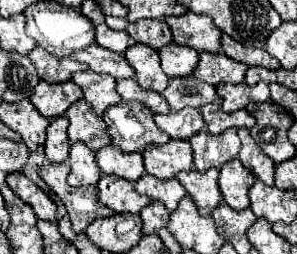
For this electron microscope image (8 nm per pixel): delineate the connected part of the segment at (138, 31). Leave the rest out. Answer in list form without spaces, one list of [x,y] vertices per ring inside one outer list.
[[[106,16],[106,24],[112,30],[122,30],[136,42],[142,42],[154,50],[160,50],[162,46],[172,42],[172,32],[170,26],[164,20],[138,20],[138,22],[128,22],[126,18],[116,18],[116,16]]]

